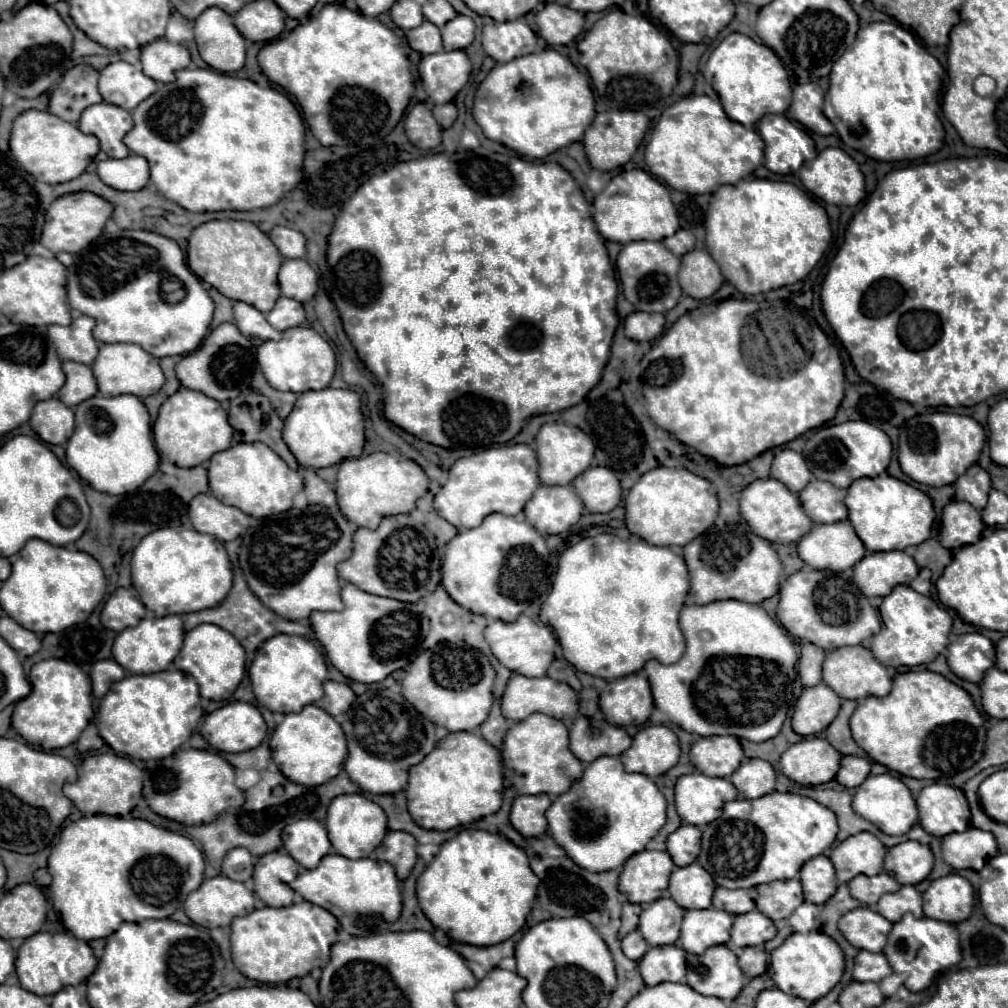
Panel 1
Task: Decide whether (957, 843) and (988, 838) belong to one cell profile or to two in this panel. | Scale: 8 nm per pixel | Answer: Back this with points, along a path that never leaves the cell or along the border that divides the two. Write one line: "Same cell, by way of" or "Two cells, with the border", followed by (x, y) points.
Same cell, by way of (972, 834)

